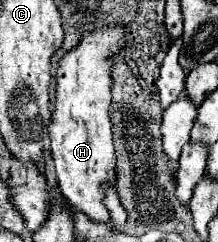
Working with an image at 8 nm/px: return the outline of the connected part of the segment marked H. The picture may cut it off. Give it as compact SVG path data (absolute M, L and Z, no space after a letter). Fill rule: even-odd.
M121 26L85 32L81 42L59 60L57 68L57 92L49 124L55 174L59 190L69 206L85 212L95 222L109 222L101 186L115 176L115 152L109 120L111 58L121 48L125 48L125 30Z

